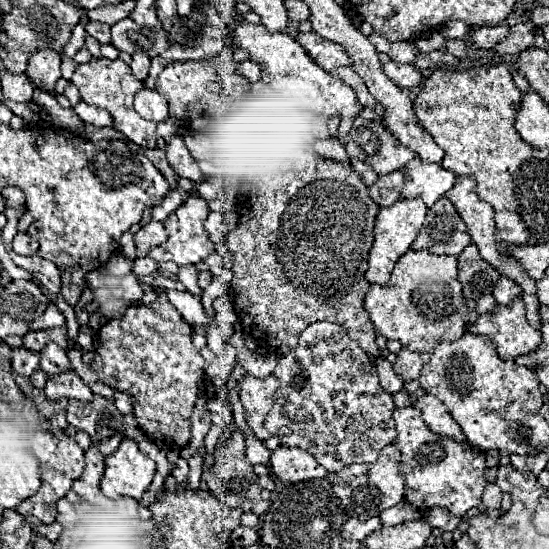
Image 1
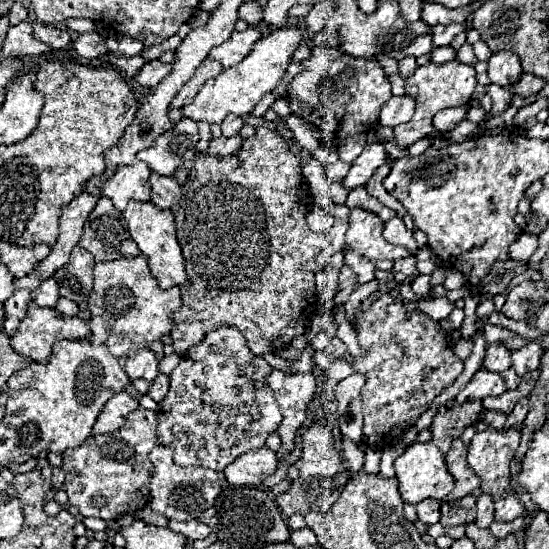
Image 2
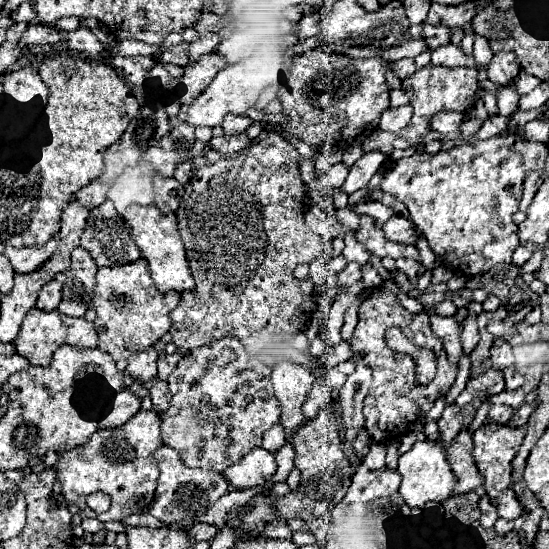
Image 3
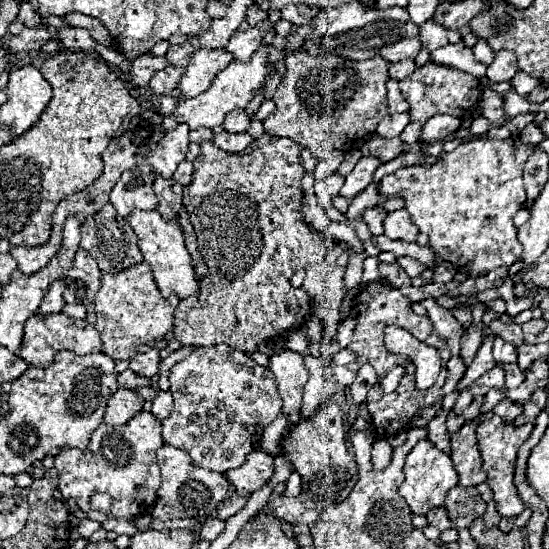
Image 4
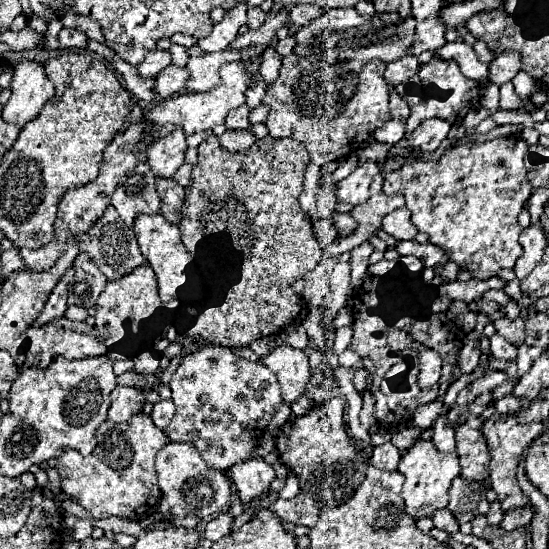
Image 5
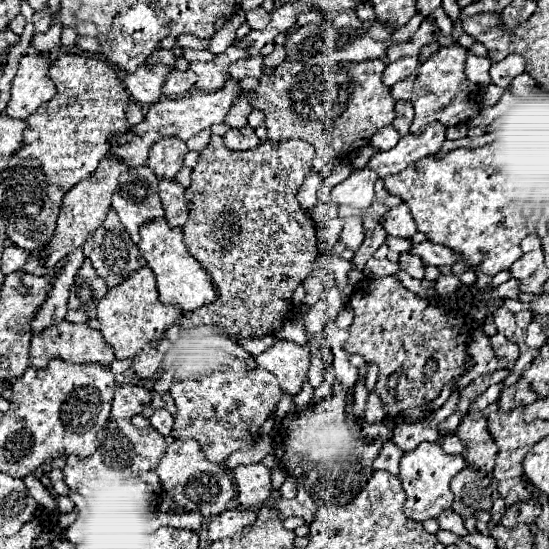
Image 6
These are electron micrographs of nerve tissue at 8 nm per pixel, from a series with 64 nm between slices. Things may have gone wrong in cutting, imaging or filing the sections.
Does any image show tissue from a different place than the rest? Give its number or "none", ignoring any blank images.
none

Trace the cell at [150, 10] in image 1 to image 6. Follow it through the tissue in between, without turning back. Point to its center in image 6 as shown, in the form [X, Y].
[431, 0]

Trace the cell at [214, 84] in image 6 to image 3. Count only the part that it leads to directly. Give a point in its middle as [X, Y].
[199, 74]

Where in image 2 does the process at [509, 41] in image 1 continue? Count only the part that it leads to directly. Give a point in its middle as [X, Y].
[19, 43]

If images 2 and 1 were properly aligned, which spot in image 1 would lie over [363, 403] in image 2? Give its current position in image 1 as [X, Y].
[185, 403]

